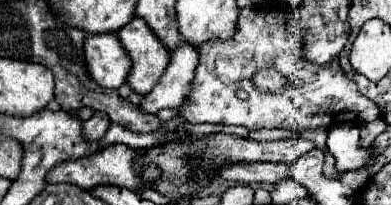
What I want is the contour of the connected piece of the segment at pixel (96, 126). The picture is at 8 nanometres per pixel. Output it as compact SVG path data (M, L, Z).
M96 110L92 114L92 118L84 122L84 136L88 140L100 140L106 134L106 130L108 130L108 122L110 122L110 118L104 112Z

